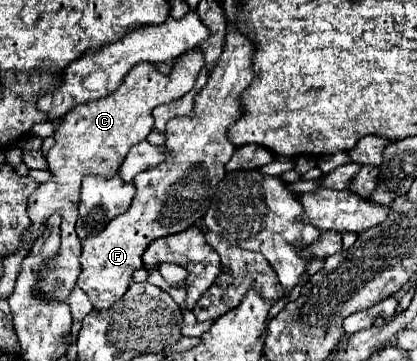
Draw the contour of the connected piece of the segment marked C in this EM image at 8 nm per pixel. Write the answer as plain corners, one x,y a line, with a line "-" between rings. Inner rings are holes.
198,47
184,51
182,57
178,57
172,63
170,75
160,73
154,63
138,63
136,67
130,69
130,73
124,77
122,85
112,95
74,107
56,125
56,131
54,131
56,145
46,153
48,169
54,171
54,179
42,183
30,195
30,219
34,221
34,225
30,227
30,231
24,237
28,243
34,241
44,231
44,219
48,215
52,215
54,211
62,213
60,253
42,271
40,283
38,283
40,291
46,297
66,299
70,295
70,289
76,285
76,279
80,273
80,263
78,263
80,239
74,231
74,223
76,223
76,213
78,213
82,179
86,175
112,177
122,165
122,155
118,151
124,151
124,155
126,155
126,151
132,145
144,141
146,135
152,131
152,125
154,125
152,109
158,105
172,103
174,99
188,93
194,87
196,77
202,67
204,67
204,59
202,59
202,51
198,51

